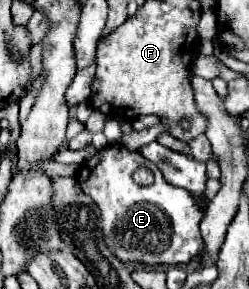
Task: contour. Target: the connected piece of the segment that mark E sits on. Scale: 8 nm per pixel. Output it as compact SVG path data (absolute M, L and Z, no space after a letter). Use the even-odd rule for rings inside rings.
M110 144L104 150L100 150L94 160L88 160L86 164L80 166L78 170L78 182L82 186L82 192L92 196L96 206L100 208L102 216L102 230L104 230L104 240L108 248L122 260L122 262L140 262L140 264L184 264L190 262L196 254L202 250L202 234L200 234L200 220L202 212L196 208L194 198L172 184L168 184L162 176L159 168L142 158L140 152L130 152L122 144ZM138 166L146 166L154 175L152 186L138 186L132 180L132 174Z

